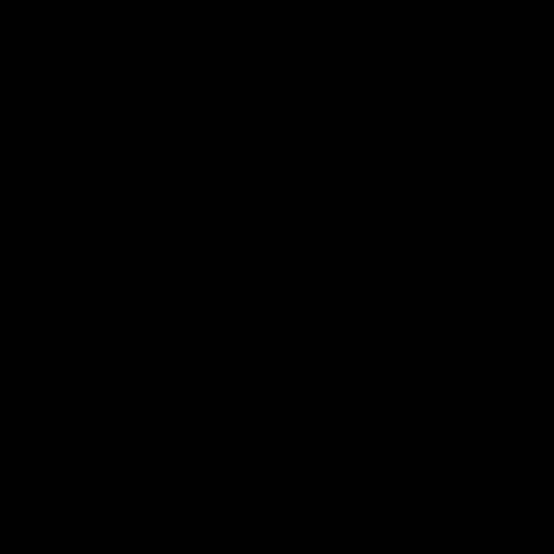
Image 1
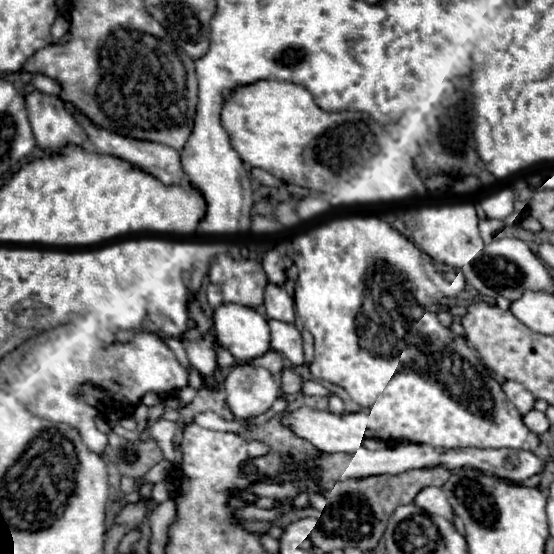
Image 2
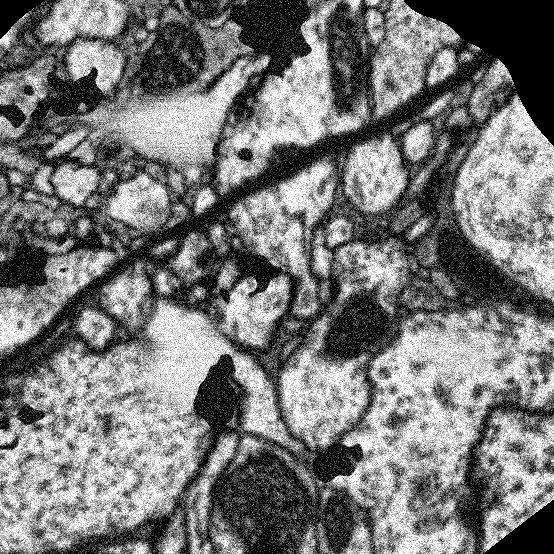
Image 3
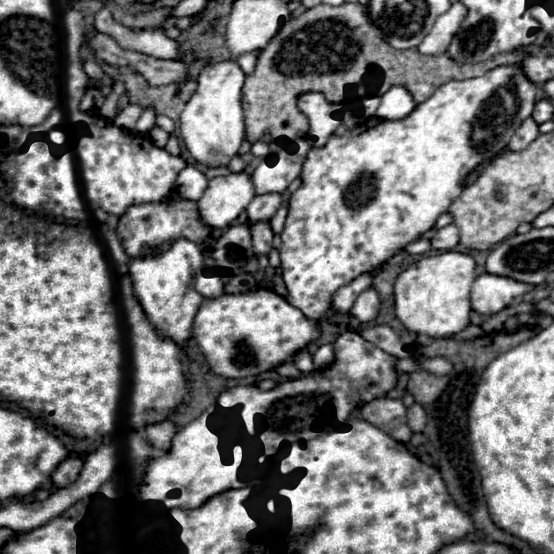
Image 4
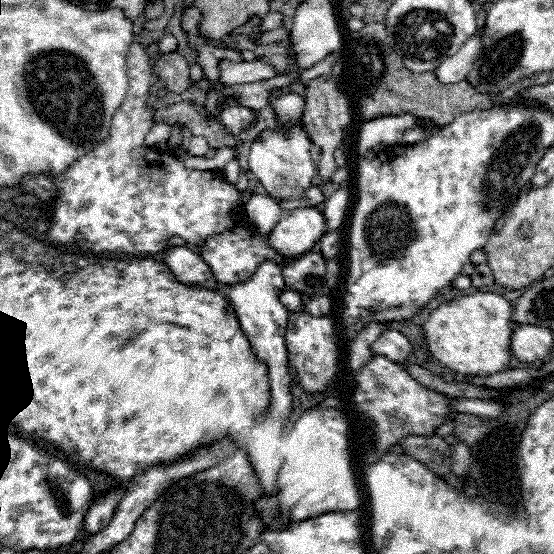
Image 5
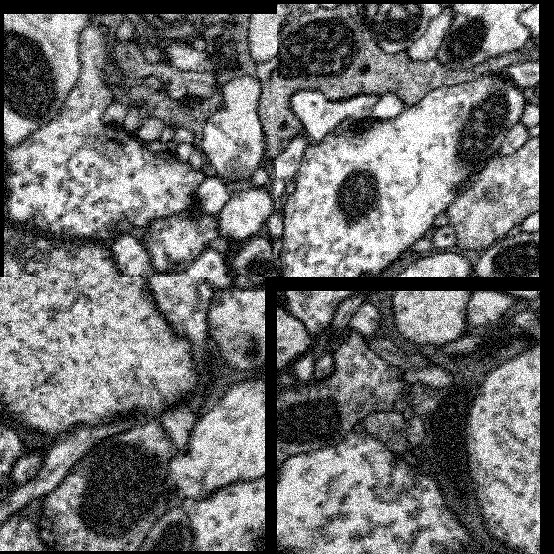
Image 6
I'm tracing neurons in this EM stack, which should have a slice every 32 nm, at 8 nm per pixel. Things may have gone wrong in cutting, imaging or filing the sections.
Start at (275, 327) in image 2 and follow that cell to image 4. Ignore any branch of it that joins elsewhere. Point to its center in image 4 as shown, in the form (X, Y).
(274, 173)

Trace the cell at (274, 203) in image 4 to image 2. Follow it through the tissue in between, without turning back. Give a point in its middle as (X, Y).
(278, 303)

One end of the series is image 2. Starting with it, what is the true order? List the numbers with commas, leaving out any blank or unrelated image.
2, 3, 5, 6, 4

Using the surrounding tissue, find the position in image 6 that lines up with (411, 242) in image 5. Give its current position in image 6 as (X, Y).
(380, 207)

